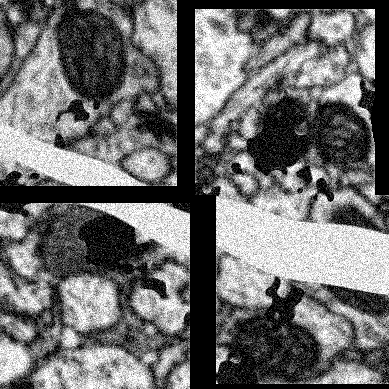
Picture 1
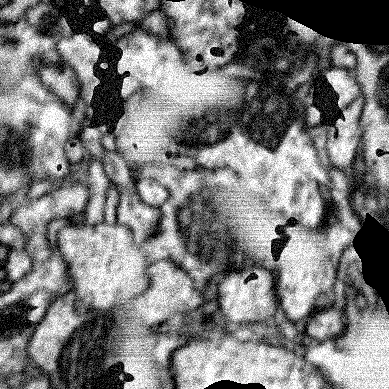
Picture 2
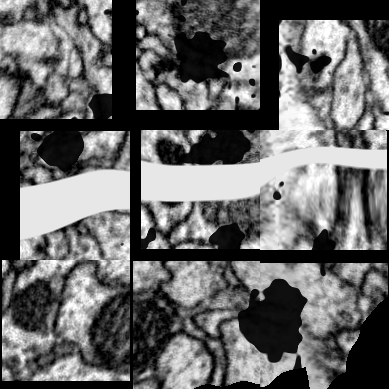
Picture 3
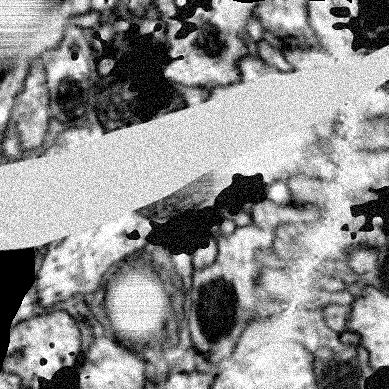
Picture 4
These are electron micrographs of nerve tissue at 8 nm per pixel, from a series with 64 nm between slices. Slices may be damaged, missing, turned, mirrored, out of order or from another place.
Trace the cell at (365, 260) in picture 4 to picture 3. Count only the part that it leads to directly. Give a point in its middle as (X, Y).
(2, 100)

